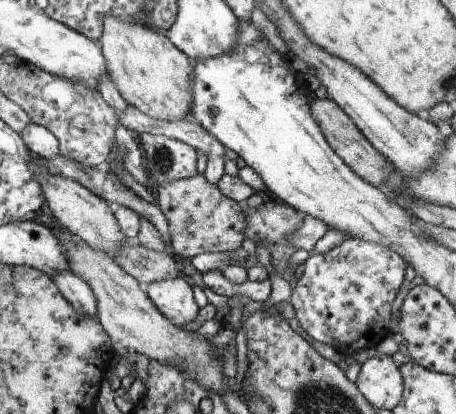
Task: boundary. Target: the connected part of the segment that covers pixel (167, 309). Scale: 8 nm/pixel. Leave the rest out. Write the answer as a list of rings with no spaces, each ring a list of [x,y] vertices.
[[[178,277],[153,282],[147,294],[154,306],[175,326],[185,326],[195,321],[197,304],[193,300],[191,286],[185,280],[179,280]]]

